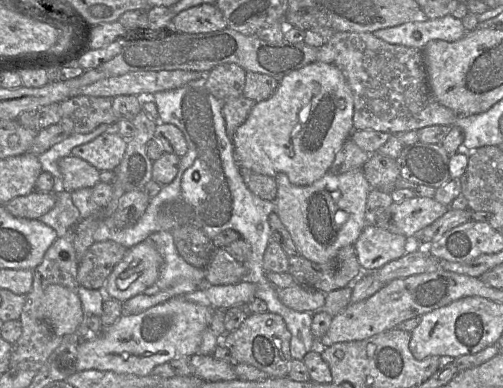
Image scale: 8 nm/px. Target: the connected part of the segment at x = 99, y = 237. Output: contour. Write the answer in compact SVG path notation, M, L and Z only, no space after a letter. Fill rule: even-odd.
M206 75L181 88L160 91L152 96L161 121L175 125L183 133L187 152L180 159L175 179L162 186L160 192L149 201L145 213L135 225L119 229L110 221L100 220L94 232L94 241L110 240L129 249L146 241L155 232L171 231L184 225L201 229L211 239L226 229L238 232L250 245L250 254L242 263L247 271L244 281L256 286L255 296L267 304L269 312L283 318L291 333L291 356L293 359L302 360L309 351L320 353L325 346L312 335L313 313L298 312L285 306L279 300L277 289L266 278L263 255L271 239L268 217L274 212L275 205L273 201L261 199L253 194L245 185L234 157L232 140L226 131L221 110L222 102L206 90L205 81Z

